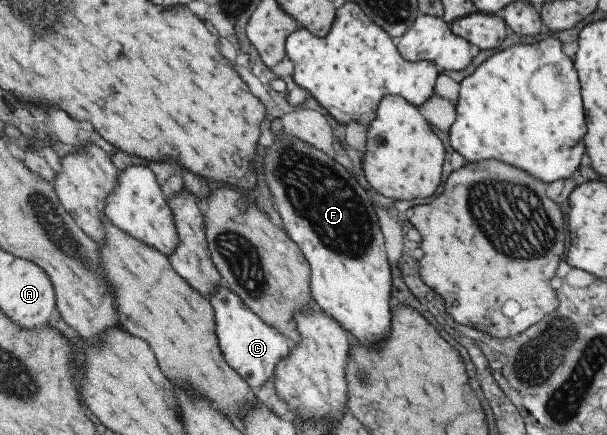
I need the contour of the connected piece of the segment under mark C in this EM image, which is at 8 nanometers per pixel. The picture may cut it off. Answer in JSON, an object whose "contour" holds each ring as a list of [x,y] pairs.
{"contour":[[[225,285],[219,286],[209,298],[214,310],[214,319],[216,322],[216,335],[218,343],[227,364],[249,384],[249,386],[258,391],[261,386],[274,378],[274,372],[279,361],[290,355],[291,343],[277,329],[268,325],[259,315],[256,315],[231,289]]]}

